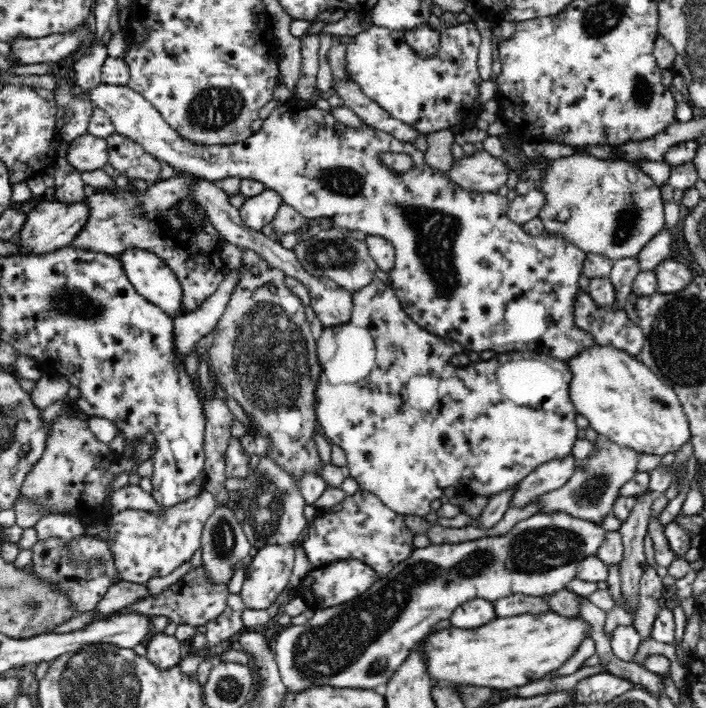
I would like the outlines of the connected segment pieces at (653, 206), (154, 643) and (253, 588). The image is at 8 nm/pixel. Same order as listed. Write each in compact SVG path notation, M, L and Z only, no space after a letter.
M575 152L567 157L548 160L539 188L540 192L544 191L545 203L538 218L543 222L545 231L551 236L572 242L587 255L606 256L613 262L619 258L637 256L666 227L660 187L636 163L622 159L600 159Z
M164 632L153 633L144 645L147 648L148 660L162 671L178 667L184 657L184 644L178 641L174 635L171 636Z
M271 544L257 550L248 566L240 601L246 608L264 610L282 599L293 571L293 546Z

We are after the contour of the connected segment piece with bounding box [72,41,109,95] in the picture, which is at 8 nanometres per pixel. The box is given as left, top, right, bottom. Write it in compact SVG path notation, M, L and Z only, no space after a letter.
M93 41L85 53L72 64L75 70L74 84L78 92L85 95L92 88L96 88L96 84L100 84L101 66L108 57L106 45L100 41Z

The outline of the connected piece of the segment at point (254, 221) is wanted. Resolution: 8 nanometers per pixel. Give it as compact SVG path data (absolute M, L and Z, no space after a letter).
M264 189L260 194L247 198L239 209L245 224L256 231L271 224L283 206L283 199L275 190Z

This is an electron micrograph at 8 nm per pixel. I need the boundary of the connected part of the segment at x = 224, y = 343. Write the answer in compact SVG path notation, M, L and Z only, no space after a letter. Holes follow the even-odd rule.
M249 249L242 255L240 268L243 268L240 281L230 294L226 310L211 333L214 335L214 344L203 356L208 360L210 372L222 394L233 396L253 420L256 425L255 435L271 438L272 446L261 457L272 457L282 469L295 477L300 486L304 471L320 473L323 465L314 440L319 427L315 415L314 391L321 373L317 341L306 318L305 305L288 288L285 282L287 275L282 270L272 268ZM250 268L256 268L257 272L250 273Z

